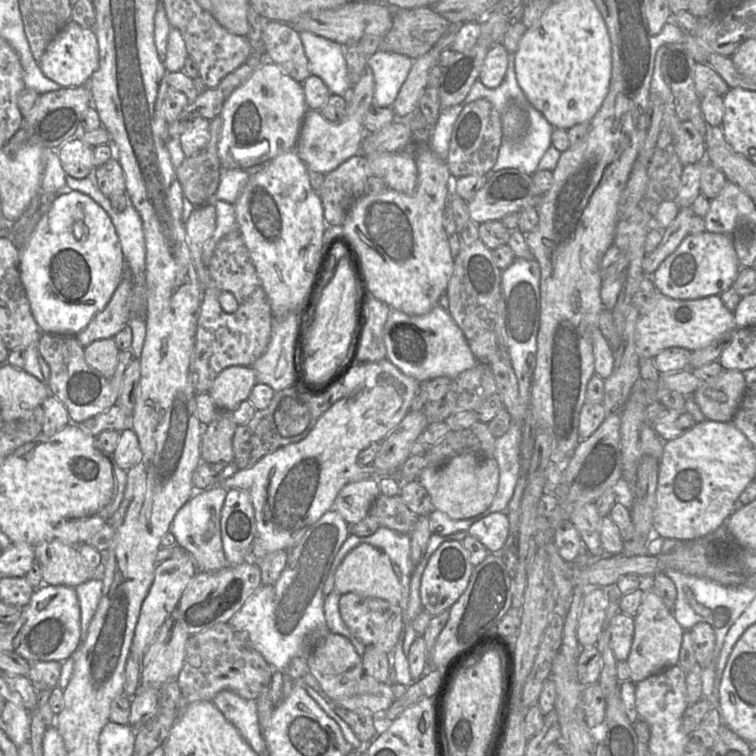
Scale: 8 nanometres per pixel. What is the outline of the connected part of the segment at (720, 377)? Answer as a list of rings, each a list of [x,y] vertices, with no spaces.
[[[723,369],[717,376],[704,381],[693,397],[706,419],[731,422],[746,388],[741,371]]]

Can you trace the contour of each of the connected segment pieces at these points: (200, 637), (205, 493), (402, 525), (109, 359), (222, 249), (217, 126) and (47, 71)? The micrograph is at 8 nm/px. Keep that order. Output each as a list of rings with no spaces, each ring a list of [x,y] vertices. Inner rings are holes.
[[[219,623],[190,635],[186,645],[184,665],[177,682],[185,706],[196,701],[212,701],[223,690],[230,690],[247,700],[256,700],[263,687],[270,684],[274,671],[262,654],[251,645],[245,634],[235,630],[229,623]]]
[[[209,487],[195,491],[192,497],[177,512],[170,532],[176,543],[194,559],[198,571],[216,572],[228,566],[221,538],[221,510],[228,491],[233,488]]]
[[[381,494],[372,504],[368,515],[375,517],[381,527],[386,527],[408,535],[414,530],[419,518],[417,514],[408,509],[401,495],[390,497]]]
[[[113,338],[99,339],[84,347],[84,358],[90,367],[111,378],[117,368],[119,352]]]
[[[237,229],[228,233],[216,245],[207,266],[209,275],[215,283],[215,288],[204,289],[199,311],[196,340],[190,363],[190,376],[196,392],[208,392],[218,374],[230,366],[252,366],[265,352],[271,338],[273,315],[268,297],[253,265],[249,251],[240,231]],[[218,291],[231,292],[238,302],[238,309],[226,313],[218,300]]]
[[[220,115],[210,121],[210,139],[197,154],[186,157],[176,168],[184,196],[195,206],[212,202],[220,182],[218,143],[223,121]]]
[[[68,21],[47,45],[39,62],[43,74],[61,87],[86,85],[99,65],[99,47],[94,29]]]

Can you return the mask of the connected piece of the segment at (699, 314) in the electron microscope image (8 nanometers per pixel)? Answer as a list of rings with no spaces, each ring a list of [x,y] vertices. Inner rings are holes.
[[[658,293],[655,307],[647,314],[642,314],[636,325],[636,351],[640,358],[654,358],[670,347],[681,347],[691,352],[710,345],[722,334],[735,331],[734,312],[725,307],[719,295],[712,295],[694,300],[677,300]]]

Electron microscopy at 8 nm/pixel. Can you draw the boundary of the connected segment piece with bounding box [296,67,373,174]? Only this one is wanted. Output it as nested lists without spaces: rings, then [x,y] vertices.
[[[367,67],[359,81],[352,85],[347,97],[347,114],[341,123],[328,121],[319,110],[308,109],[305,113],[296,145],[296,152],[308,169],[327,174],[352,156],[361,152],[365,137],[363,119],[373,104],[372,97],[372,70]]]

